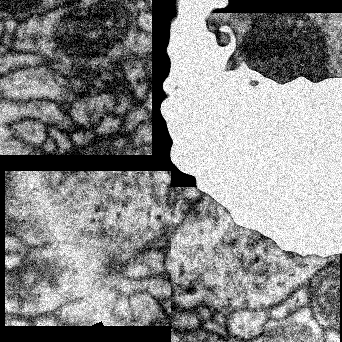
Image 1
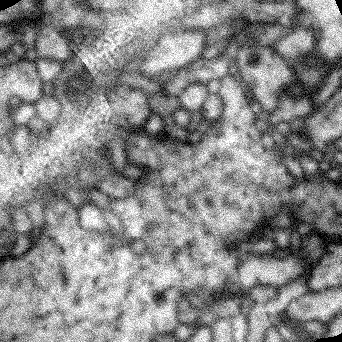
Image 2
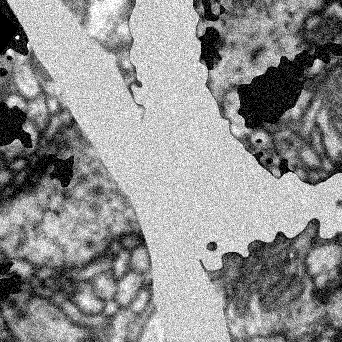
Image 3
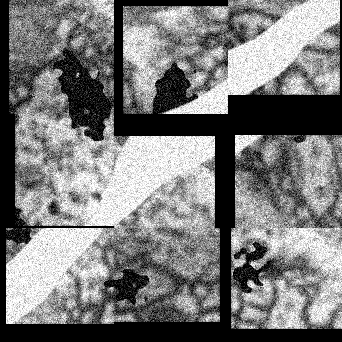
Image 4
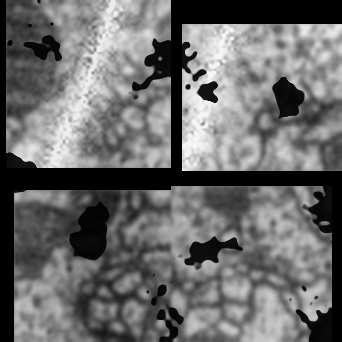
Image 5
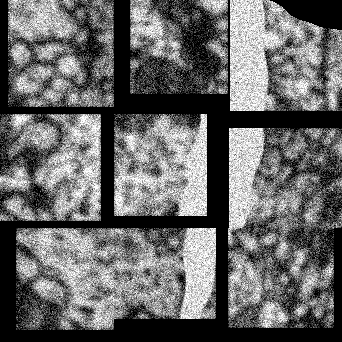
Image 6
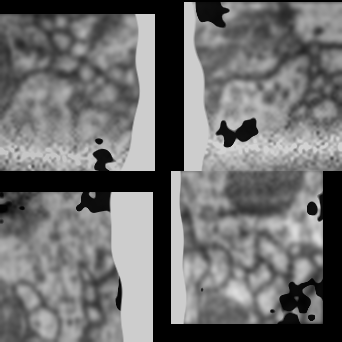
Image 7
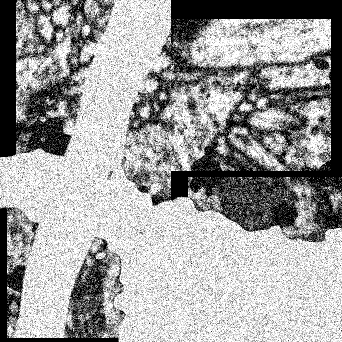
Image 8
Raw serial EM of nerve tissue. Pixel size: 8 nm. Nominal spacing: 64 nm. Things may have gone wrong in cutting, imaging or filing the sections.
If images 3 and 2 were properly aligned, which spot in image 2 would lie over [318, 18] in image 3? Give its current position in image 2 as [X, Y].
[4, 256]

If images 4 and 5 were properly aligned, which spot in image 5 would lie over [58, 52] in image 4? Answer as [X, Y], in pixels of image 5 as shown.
[60, 90]

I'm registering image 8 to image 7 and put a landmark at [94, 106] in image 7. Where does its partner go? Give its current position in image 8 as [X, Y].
[84, 60]

